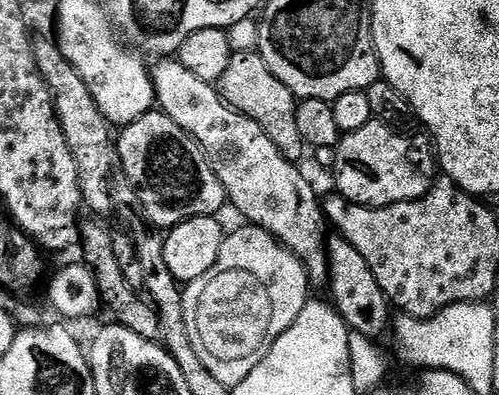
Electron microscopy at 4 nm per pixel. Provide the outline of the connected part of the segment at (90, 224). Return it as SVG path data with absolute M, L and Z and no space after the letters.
M83 219L81 221L80 249L82 248L82 256L80 256L80 260L94 275L101 303L114 315L113 323L132 330L132 334L140 334L140 338L148 338L155 342L161 341L162 331L157 310L154 309L153 304L143 299L139 289L133 288L124 278L124 270L121 269L120 261L116 258L113 249L114 232L106 229L102 224L97 224L97 222L102 222L94 220Z

